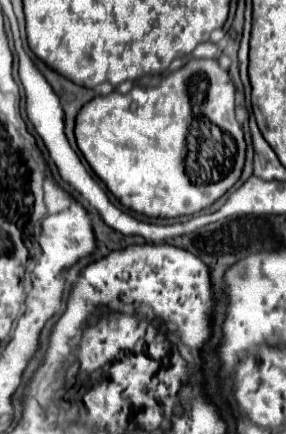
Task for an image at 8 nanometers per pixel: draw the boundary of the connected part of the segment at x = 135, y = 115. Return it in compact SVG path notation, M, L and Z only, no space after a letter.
M192 58L180 70L164 76L154 88L134 86L128 94L114 90L108 96L94 96L76 116L76 144L122 206L154 218L196 214L218 200L242 174L246 144L234 118L234 98L236 90L230 84L230 76L214 58Z

